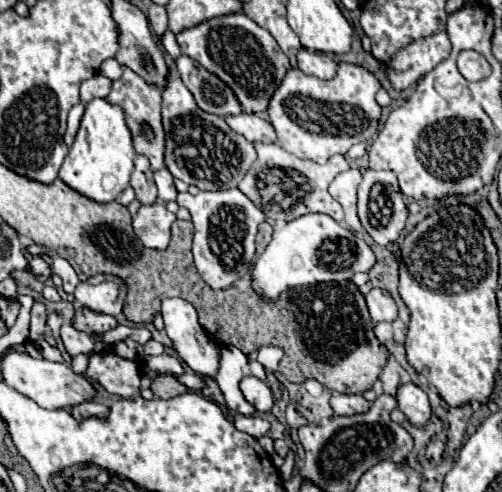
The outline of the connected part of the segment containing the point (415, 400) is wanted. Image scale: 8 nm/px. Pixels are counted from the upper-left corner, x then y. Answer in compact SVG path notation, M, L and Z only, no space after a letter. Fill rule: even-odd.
M413 383L399 385L397 403L413 427L423 429L429 423L429 419L431 419L429 399L427 399L427 393L423 389L419 389L417 385L413 385Z

